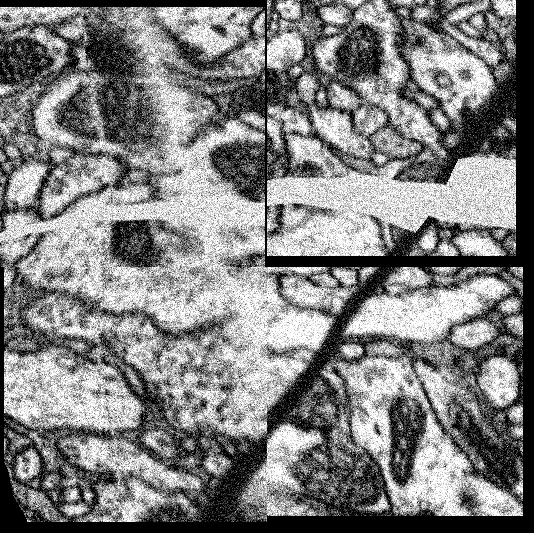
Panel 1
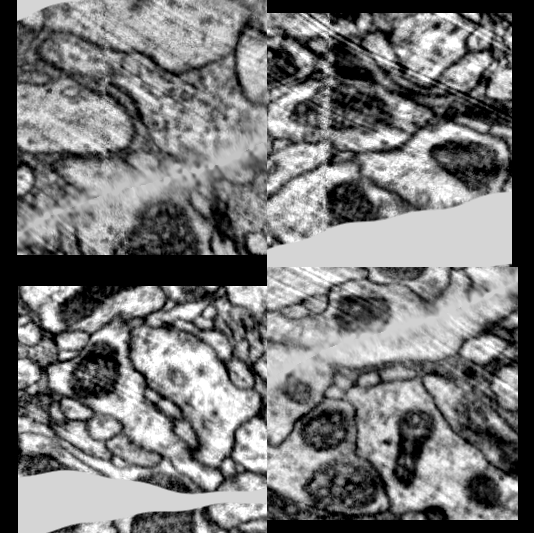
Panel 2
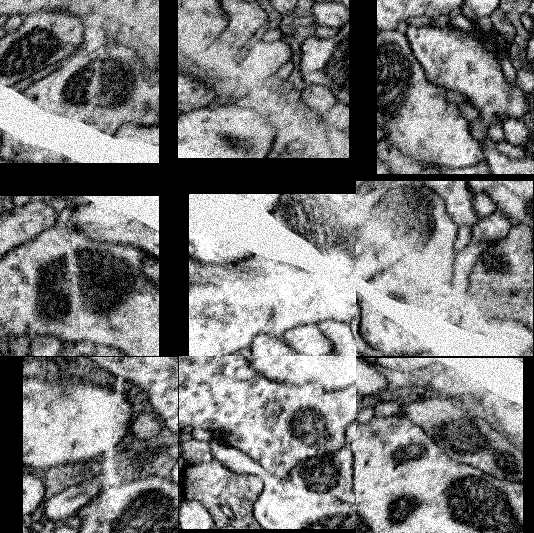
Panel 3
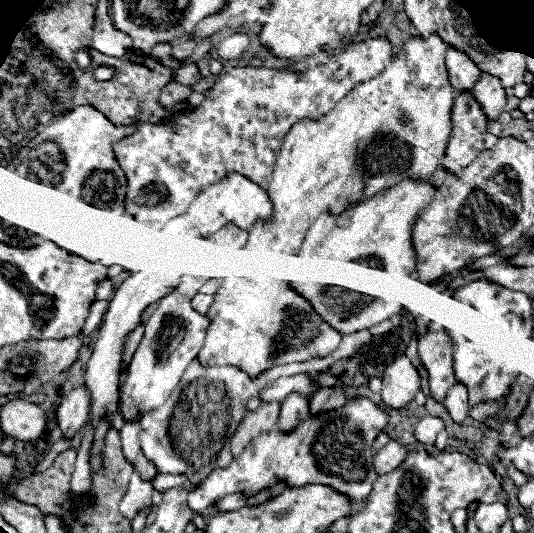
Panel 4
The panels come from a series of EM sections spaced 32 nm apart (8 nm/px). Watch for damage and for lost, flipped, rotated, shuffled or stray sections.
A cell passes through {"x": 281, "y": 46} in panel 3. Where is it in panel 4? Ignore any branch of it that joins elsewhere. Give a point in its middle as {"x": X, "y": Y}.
{"x": 399, "y": 382}

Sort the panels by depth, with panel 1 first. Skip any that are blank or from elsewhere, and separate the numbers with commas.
1, 2, 4, 3

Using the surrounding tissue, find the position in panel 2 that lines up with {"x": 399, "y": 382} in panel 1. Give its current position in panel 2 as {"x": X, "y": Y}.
{"x": 411, "y": 399}

